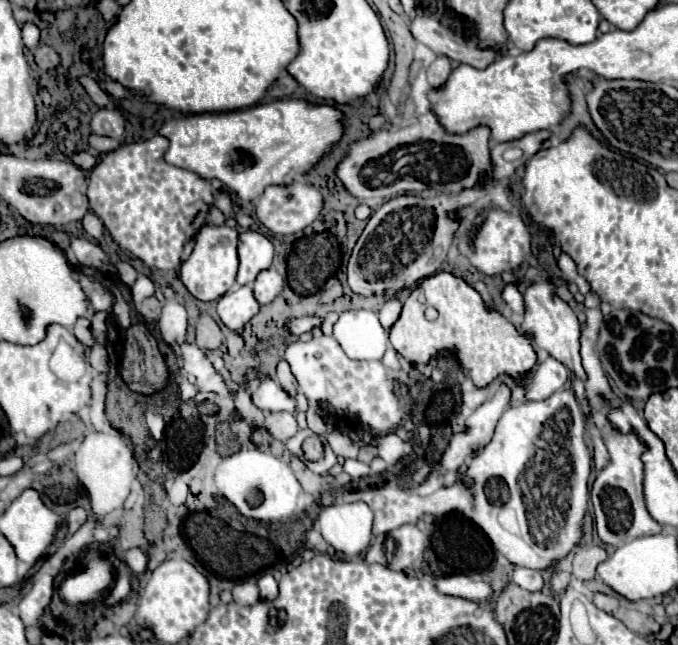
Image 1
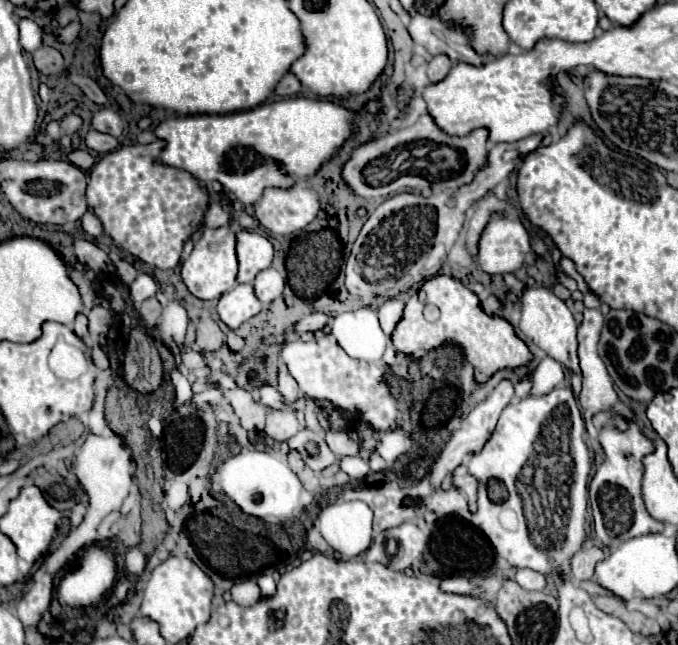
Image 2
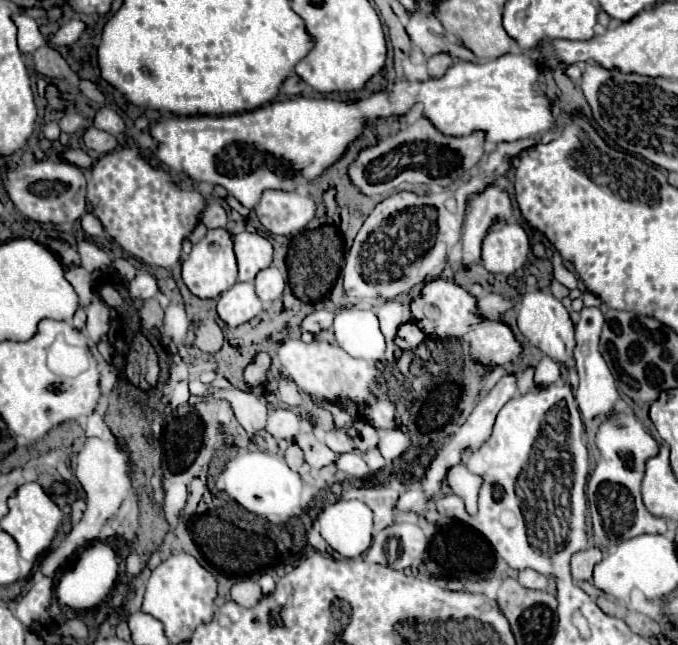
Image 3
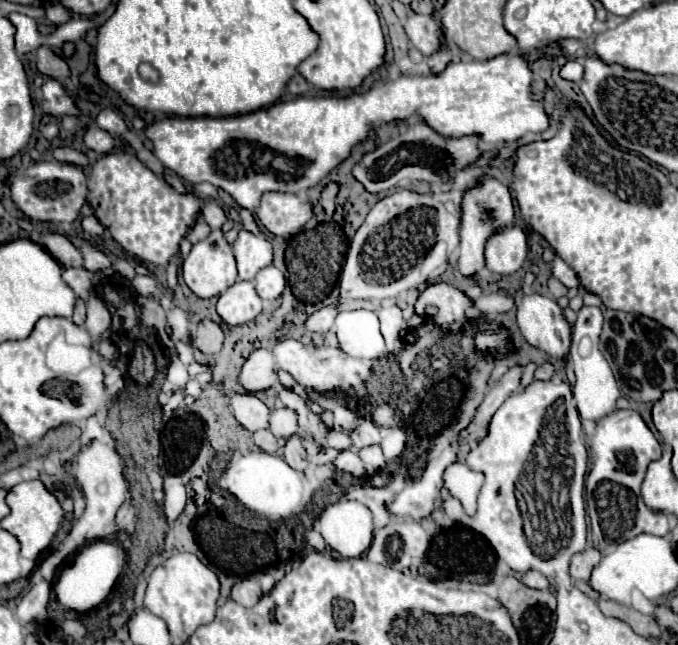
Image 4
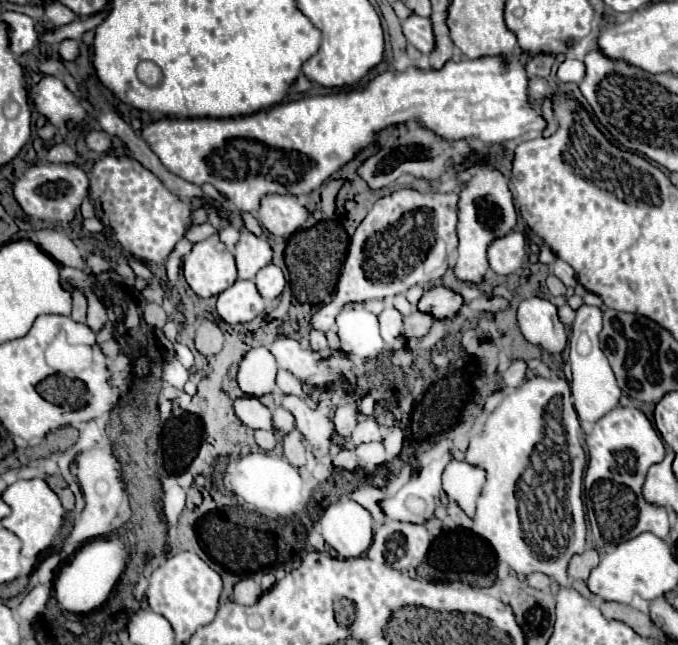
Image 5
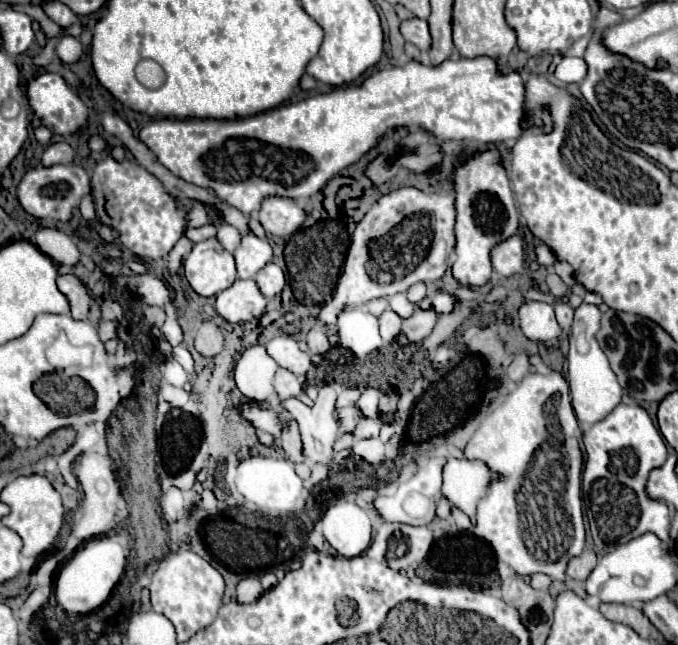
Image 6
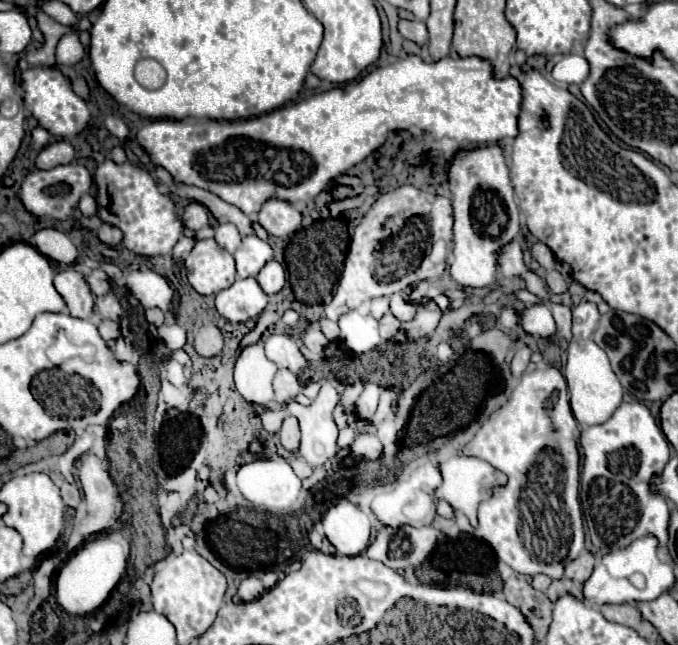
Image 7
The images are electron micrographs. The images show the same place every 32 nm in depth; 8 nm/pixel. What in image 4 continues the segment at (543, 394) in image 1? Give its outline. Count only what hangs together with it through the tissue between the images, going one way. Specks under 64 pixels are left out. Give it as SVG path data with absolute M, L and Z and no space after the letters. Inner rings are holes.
M544 360L542 364L538 364L536 374L534 374L536 380L552 380L554 376L556 376L556 368L554 368L554 364L548 362L548 360Z

